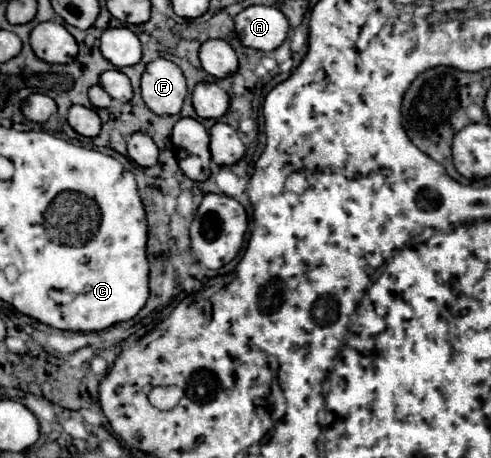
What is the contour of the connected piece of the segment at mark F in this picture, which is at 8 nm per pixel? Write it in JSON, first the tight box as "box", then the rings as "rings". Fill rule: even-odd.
{"box":[142,60,186,114],"rings":[[[152,60],[142,74],[142,100],[154,114],[178,114],[186,96],[186,80],[182,70],[166,60]]]}

